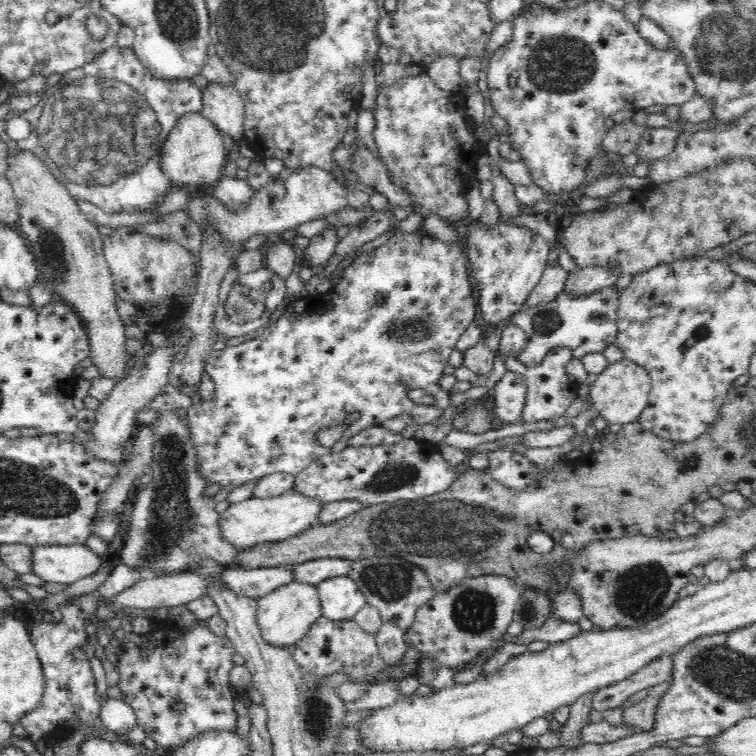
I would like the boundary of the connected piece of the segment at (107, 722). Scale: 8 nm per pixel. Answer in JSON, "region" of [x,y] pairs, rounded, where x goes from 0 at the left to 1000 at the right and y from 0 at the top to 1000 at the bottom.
{"region":[[[144,923],[134,934],[132,950],[140,964],[167,972],[181,959],[181,948],[177,938],[164,925]]]}

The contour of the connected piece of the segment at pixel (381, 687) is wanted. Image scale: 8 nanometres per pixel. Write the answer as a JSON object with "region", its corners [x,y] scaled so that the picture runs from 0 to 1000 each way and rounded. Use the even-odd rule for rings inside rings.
{"region":[[[517,894],[495,903],[476,925],[455,930],[458,943],[480,937],[488,939],[507,937],[521,931],[529,921],[526,903],[528,901]]]}

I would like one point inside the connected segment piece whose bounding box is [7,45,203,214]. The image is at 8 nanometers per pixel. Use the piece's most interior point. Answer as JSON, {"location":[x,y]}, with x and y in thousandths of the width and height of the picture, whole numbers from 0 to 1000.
{"location":[132,172]}

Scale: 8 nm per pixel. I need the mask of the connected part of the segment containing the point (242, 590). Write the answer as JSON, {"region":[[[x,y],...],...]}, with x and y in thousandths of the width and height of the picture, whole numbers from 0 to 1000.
{"region":[[[302,750],[296,755],[295,769],[310,784],[343,792],[362,779],[386,770],[382,750],[341,750],[324,754],[320,750]]]}

